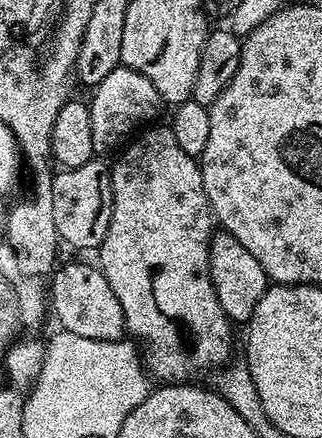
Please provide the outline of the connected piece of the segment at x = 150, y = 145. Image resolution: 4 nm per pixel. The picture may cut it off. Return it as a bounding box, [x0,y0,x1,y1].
[97,126,233,384]

